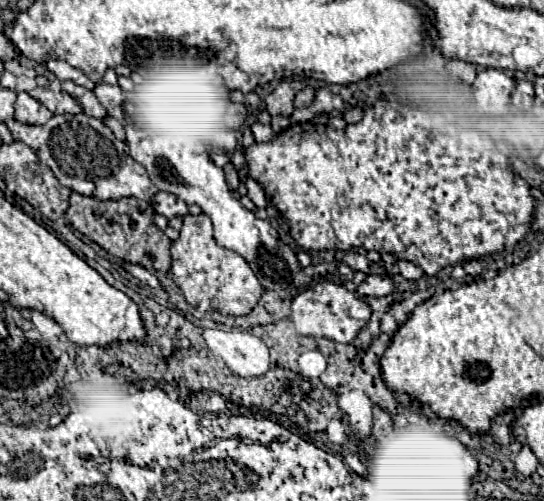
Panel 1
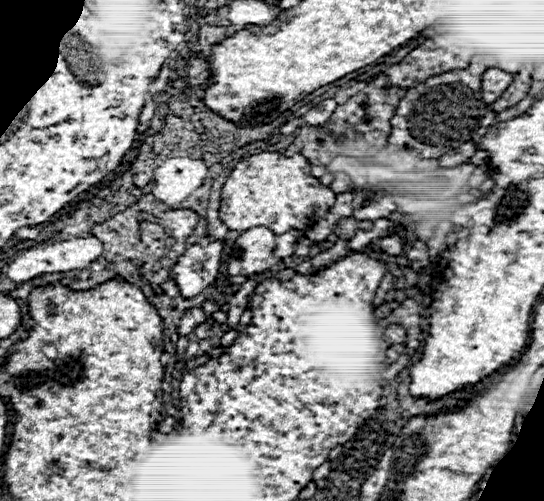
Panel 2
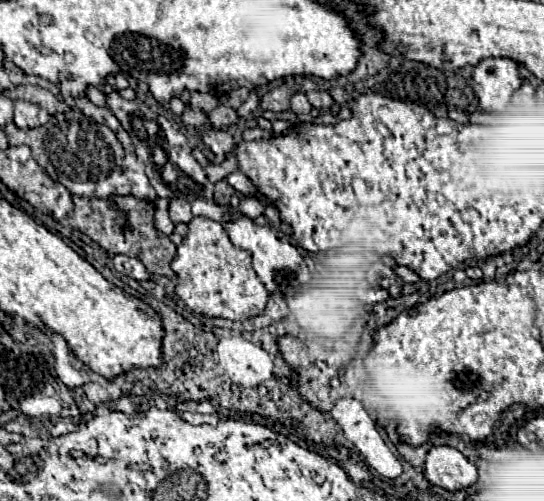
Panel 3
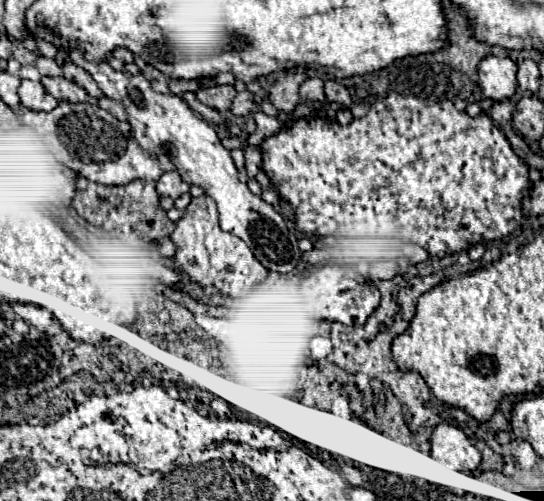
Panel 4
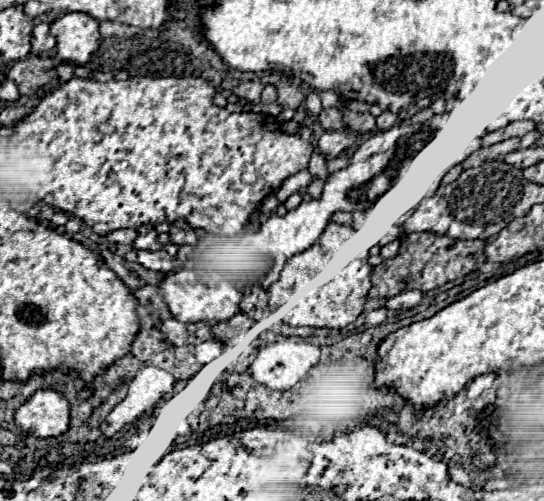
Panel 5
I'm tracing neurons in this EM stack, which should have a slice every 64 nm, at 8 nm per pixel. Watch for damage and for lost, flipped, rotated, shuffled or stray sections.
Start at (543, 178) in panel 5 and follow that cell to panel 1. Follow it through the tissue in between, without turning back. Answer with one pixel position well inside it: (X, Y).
(28, 111)

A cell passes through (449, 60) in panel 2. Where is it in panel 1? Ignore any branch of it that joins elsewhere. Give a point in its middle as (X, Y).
(40, 187)

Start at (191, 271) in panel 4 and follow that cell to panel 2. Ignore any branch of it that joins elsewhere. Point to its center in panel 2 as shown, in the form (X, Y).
(270, 189)

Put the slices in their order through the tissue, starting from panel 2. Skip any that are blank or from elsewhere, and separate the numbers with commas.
2, 3, 5, 1, 4

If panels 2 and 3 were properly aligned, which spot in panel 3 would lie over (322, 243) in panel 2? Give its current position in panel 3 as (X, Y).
(245, 208)

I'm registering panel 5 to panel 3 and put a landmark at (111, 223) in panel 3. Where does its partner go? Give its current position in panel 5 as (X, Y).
(438, 260)

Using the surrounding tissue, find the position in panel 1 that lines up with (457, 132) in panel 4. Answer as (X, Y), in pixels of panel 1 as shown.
(451, 148)

